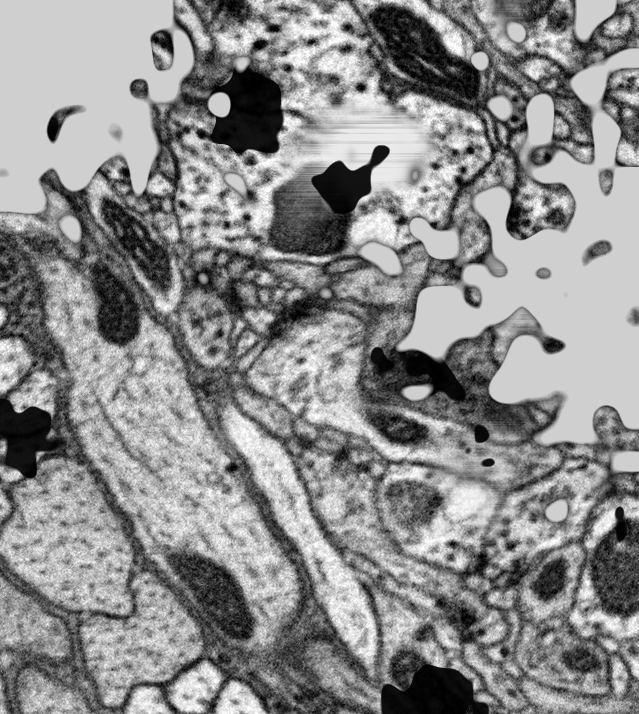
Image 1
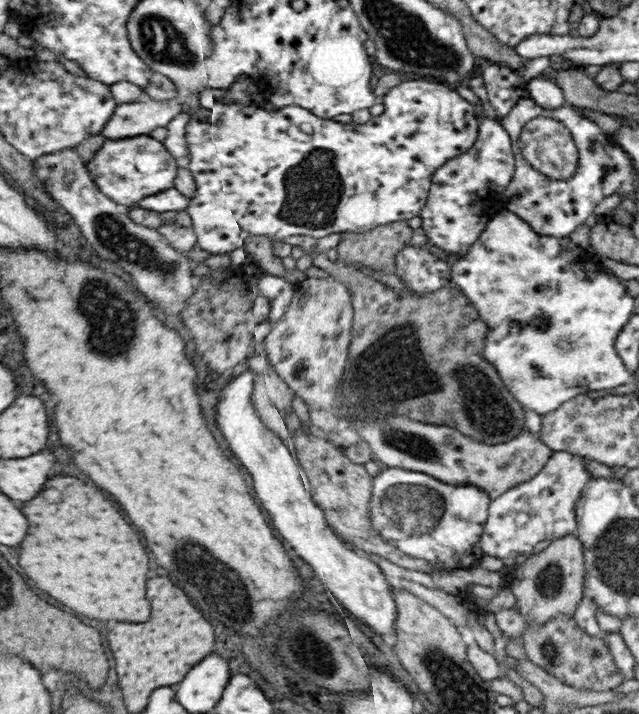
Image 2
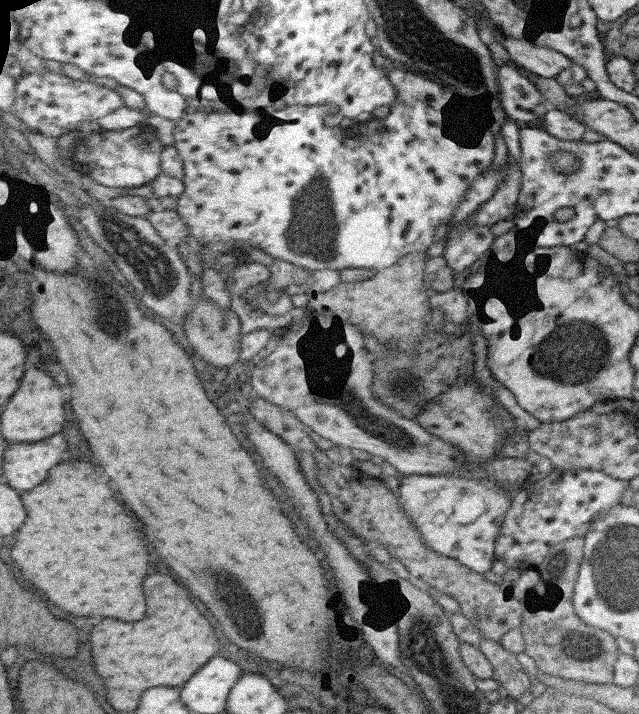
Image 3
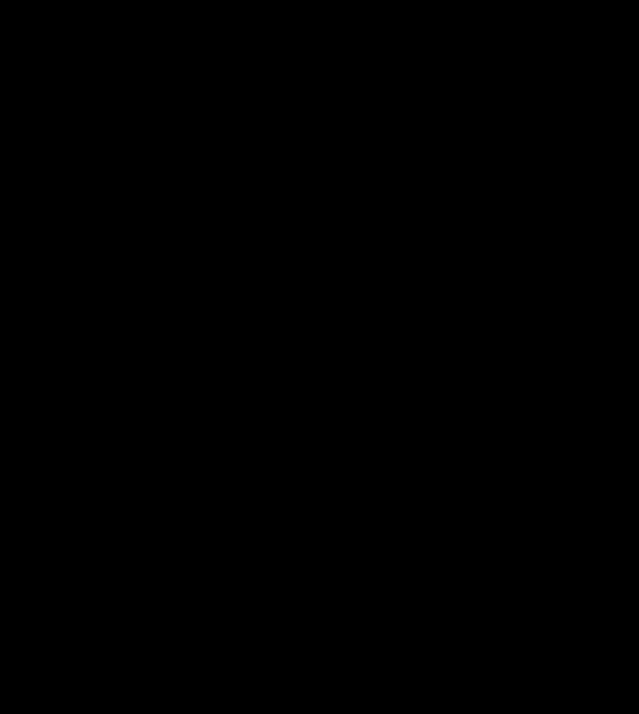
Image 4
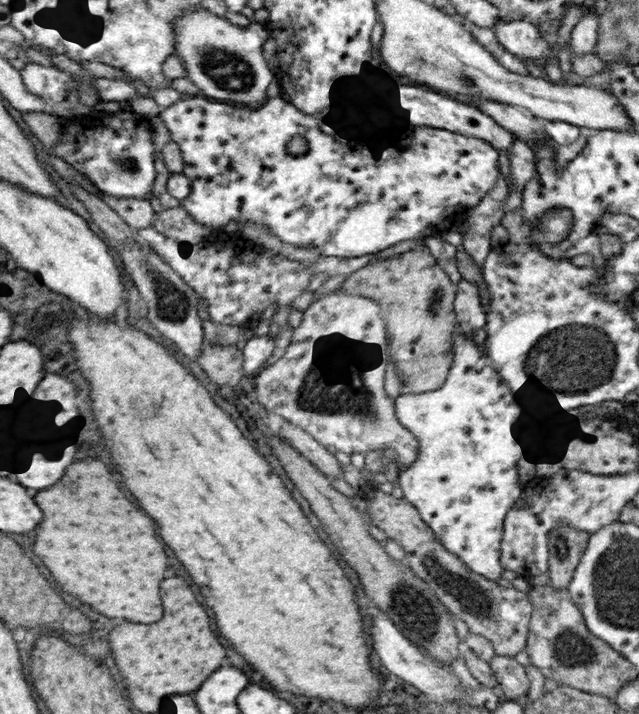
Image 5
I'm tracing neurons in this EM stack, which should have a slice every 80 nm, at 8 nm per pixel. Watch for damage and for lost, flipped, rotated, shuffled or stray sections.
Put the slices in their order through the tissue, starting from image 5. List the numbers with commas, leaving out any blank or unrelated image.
5, 3, 1, 2

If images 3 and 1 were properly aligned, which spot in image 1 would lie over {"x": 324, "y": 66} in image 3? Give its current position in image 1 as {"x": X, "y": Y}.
{"x": 320, "y": 77}

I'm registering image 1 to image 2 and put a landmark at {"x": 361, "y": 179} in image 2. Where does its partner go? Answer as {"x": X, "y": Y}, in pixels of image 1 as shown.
{"x": 372, "y": 198}

